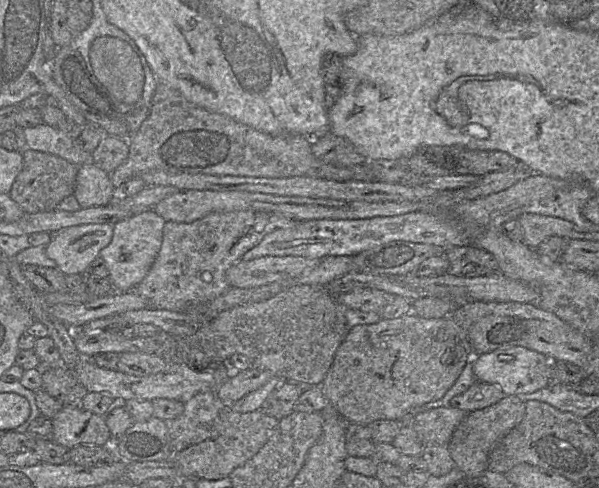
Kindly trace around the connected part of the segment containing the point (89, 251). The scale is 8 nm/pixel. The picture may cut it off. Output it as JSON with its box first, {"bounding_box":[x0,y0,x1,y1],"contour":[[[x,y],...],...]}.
{"bounding_box":[45,224,113,275],"contour":[[[85,224],[65,228],[52,235],[45,247],[48,258],[56,262],[57,268],[64,275],[83,274],[87,267],[99,257],[100,251],[108,246],[113,236],[112,224]]]}

